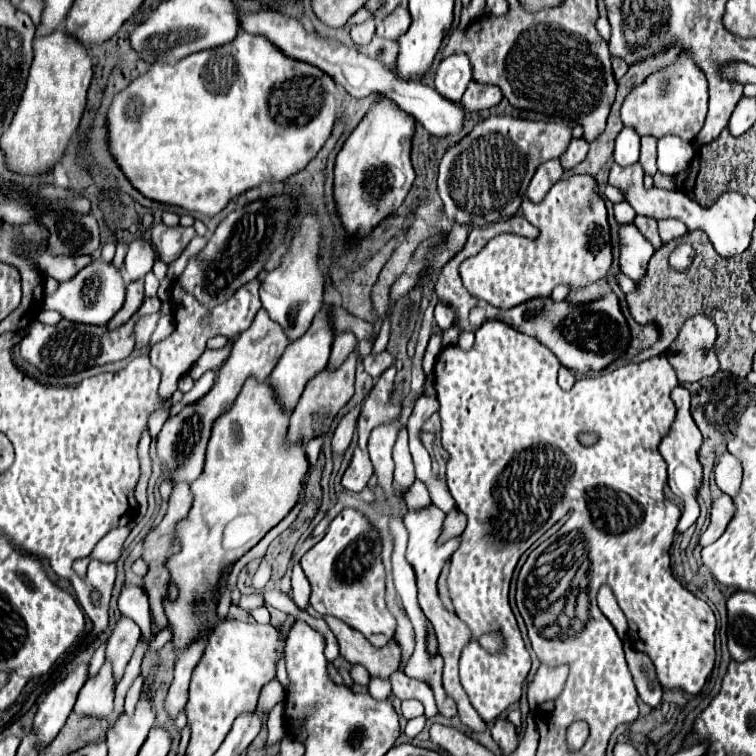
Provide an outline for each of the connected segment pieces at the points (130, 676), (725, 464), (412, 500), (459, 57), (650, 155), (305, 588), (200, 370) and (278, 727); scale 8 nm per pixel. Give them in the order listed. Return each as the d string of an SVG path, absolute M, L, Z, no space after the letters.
M141 638L141 640L139 640L139 646L135 648L135 652L133 652L133 656L131 656L127 668L125 668L125 674L123 674L121 682L117 684L117 692L115 692L115 712L113 712L113 718L111 718L111 726L113 726L113 722L115 722L115 720L121 716L121 712L123 712L125 692L127 692L127 688L131 686L131 682L135 680L135 676L141 672L141 658L145 656L147 648L149 648L149 640L143 640L143 638Z
M723 452L717 458L717 464L713 468L713 476L715 476L715 484L717 488L727 494L727 496L737 496L739 488L741 488L741 462L731 456L729 452Z
M419 480L413 482L413 486L405 494L405 504L407 504L409 510L415 510L415 512L423 510L423 508L427 508L431 504L429 492L427 492L427 488L425 488L423 482L419 482Z
M453 54L439 64L435 76L435 90L447 100L459 102L469 82L471 82L471 64L465 54Z
M643 136L641 138L641 158L639 158L639 164L643 166L645 174L651 174L651 176L657 172L655 144L657 144L657 140L653 136Z
M299 564L293 568L293 576L291 576L291 582L293 582L293 602L299 610L307 610L309 606L309 592L311 592L311 586L303 574L303 570L299 568Z
M231 338L231 340L229 340L223 348L219 348L219 350L206 349L199 360L191 367L191 370L189 370L189 376L191 376L194 381L197 381L207 370L215 370L217 376L221 362L223 362L223 360L229 356L229 352L231 352L233 340L235 340L235 338Z
M281 700L281 702L269 712L267 728L269 728L269 740L267 740L267 744L275 744L275 740L281 740L281 738L287 734L287 732L285 732L285 700Z

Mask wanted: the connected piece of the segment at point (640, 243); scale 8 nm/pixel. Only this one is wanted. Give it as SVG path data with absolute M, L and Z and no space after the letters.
M635 224L619 226L619 268L631 280L641 280L649 258L653 256L655 248L647 242L647 238L637 230Z

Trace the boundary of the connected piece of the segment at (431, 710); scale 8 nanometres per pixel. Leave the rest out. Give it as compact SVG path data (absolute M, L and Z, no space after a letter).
M395 671L389 680L393 695L401 700L416 698L423 703L426 718L433 717L438 713L433 692L426 683L409 678L402 671Z

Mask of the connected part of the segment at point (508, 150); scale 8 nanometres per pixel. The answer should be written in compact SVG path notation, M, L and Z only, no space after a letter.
M489 116L451 146L439 162L437 190L451 222L483 228L515 216L539 164L559 158L571 140L571 128L557 122L533 122L511 116Z

